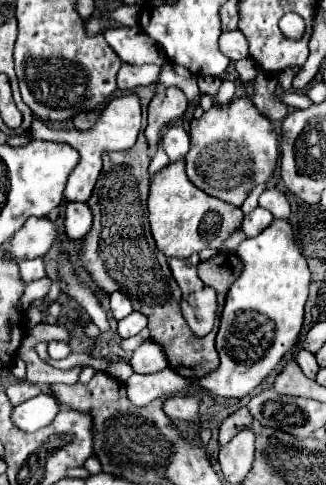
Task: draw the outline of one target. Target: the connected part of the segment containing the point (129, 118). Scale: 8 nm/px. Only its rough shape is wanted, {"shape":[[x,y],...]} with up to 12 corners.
{"shape":[[138,94],[114,96],[88,130],[34,116],[30,134],[80,154],[64,198],[86,202],[108,150],[130,150],[142,128]]}

